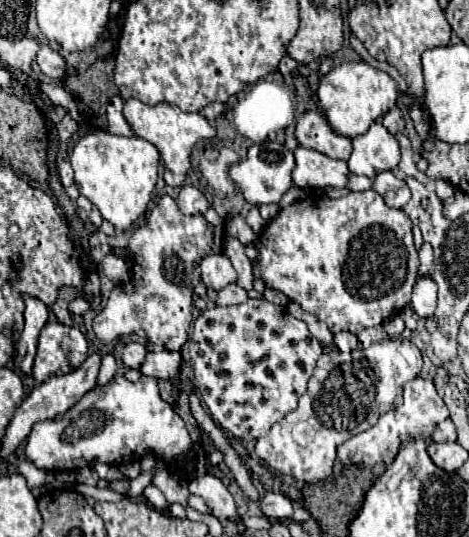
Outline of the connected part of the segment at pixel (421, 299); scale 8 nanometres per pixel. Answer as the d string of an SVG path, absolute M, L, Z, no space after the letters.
M419 276L417 284L413 286L413 296L411 296L411 306L413 312L429 318L435 312L437 306L437 284L431 276Z

